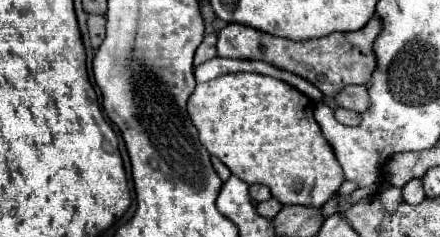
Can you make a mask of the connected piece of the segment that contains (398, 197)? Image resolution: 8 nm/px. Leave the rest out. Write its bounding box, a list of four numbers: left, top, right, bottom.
[381,187,403,211]

